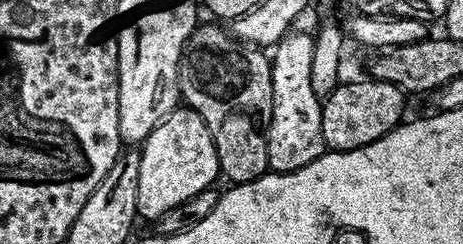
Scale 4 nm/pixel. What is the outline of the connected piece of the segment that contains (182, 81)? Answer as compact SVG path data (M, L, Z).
M202 22L185 42L185 50L177 66L177 90L184 106L203 117L215 145L218 172L224 178L226 175L230 184L250 183L270 170L265 132L273 112L273 65L262 48L234 39L226 28L224 31L216 27L221 25L213 23Z

